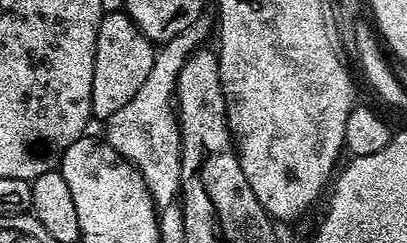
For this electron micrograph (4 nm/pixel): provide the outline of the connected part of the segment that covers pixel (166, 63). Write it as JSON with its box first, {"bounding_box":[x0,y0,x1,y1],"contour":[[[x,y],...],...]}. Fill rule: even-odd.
{"bounding_box":[103,16,207,208],"contour":[[[202,16],[189,30],[174,36],[169,42],[163,43],[156,51],[154,68],[150,68],[150,76],[146,76],[142,88],[138,88],[138,92],[134,92],[134,96],[130,96],[130,100],[122,108],[118,108],[118,112],[114,112],[114,116],[110,116],[103,123],[103,141],[113,146],[130,165],[136,168],[150,192],[152,201],[160,208],[169,206],[180,193],[180,120],[177,107],[174,105],[176,81],[182,68],[187,64],[188,57],[201,49],[203,42],[200,41],[207,34],[207,17]]]}

